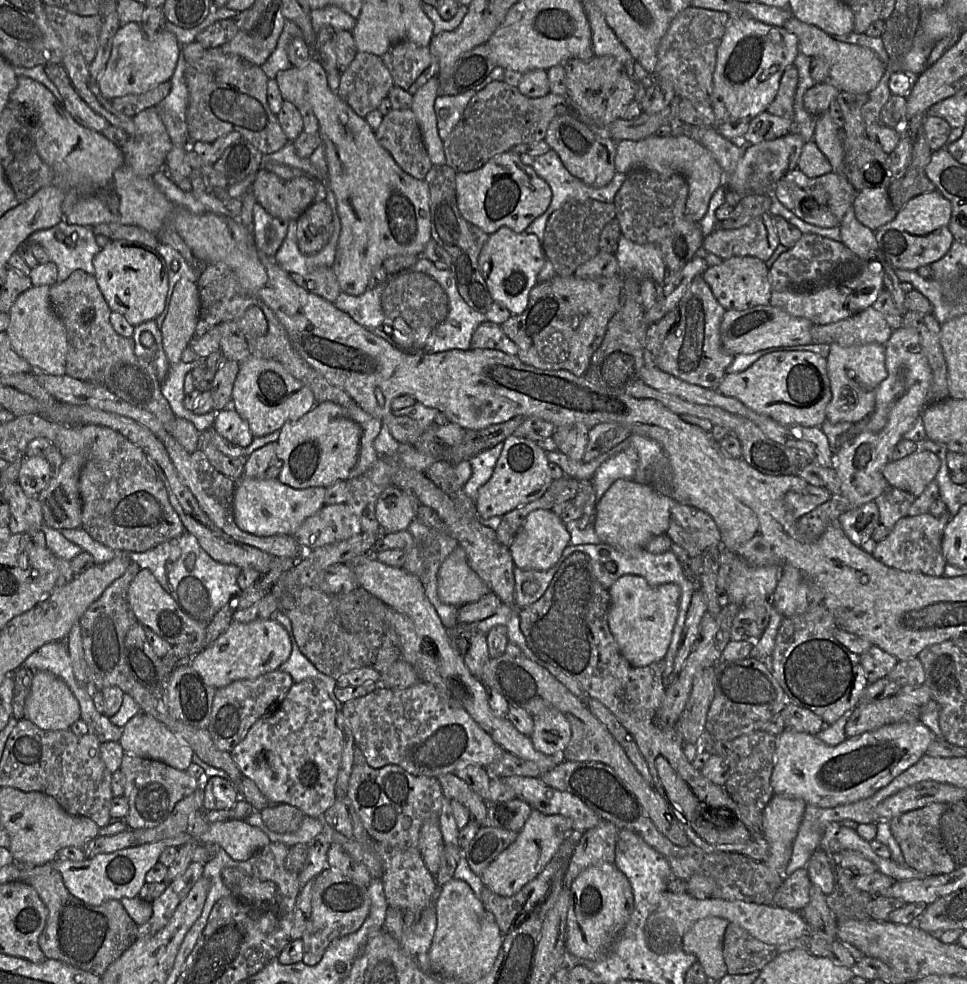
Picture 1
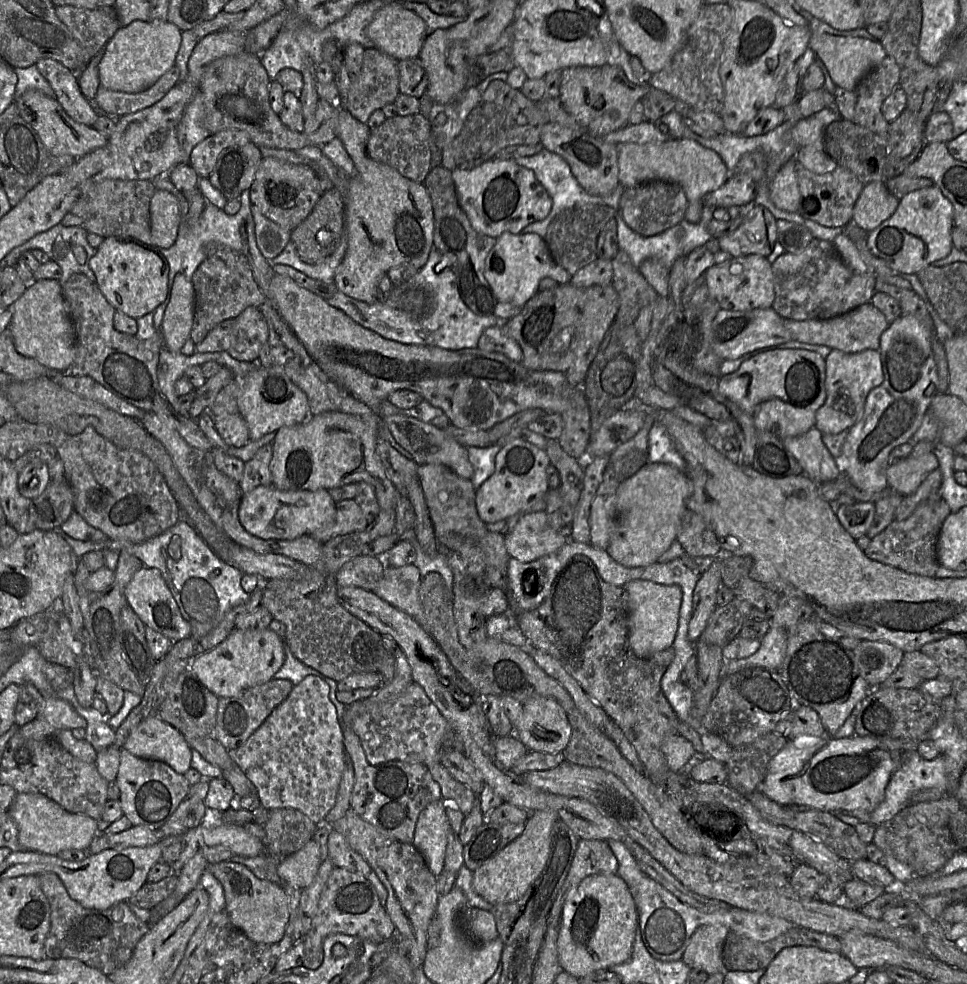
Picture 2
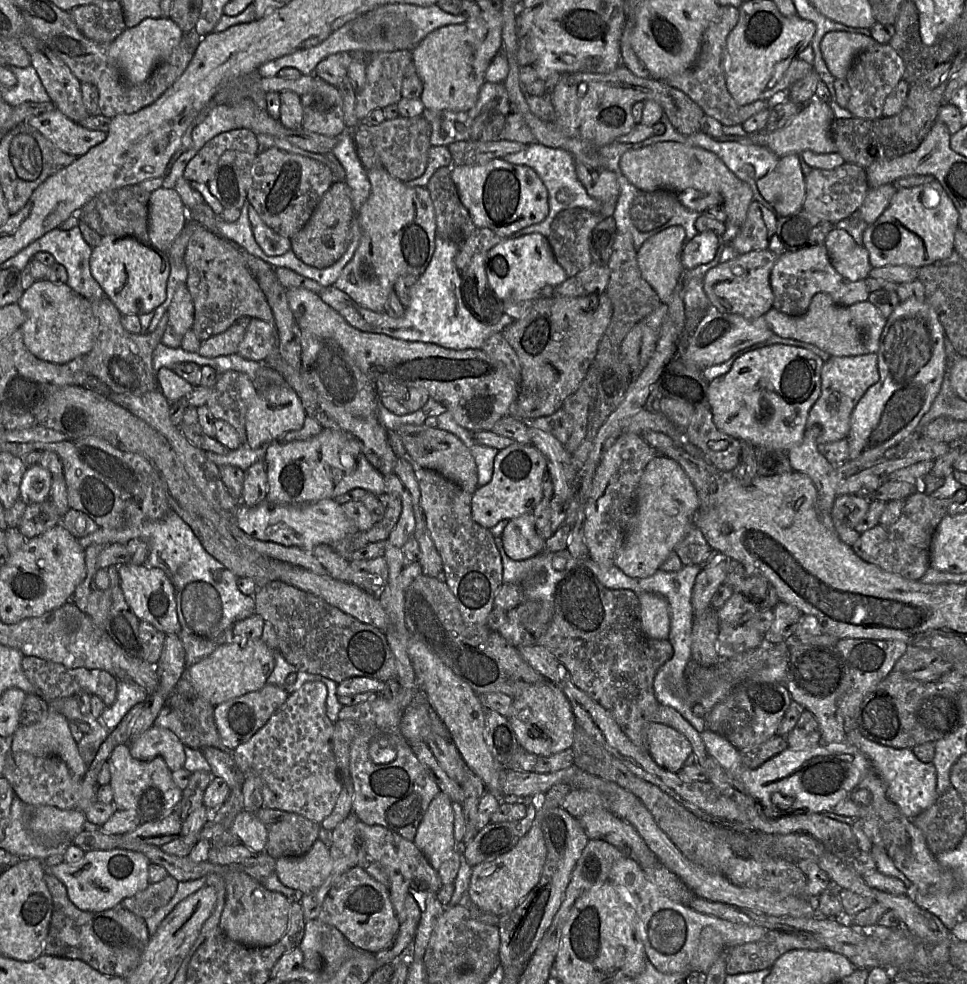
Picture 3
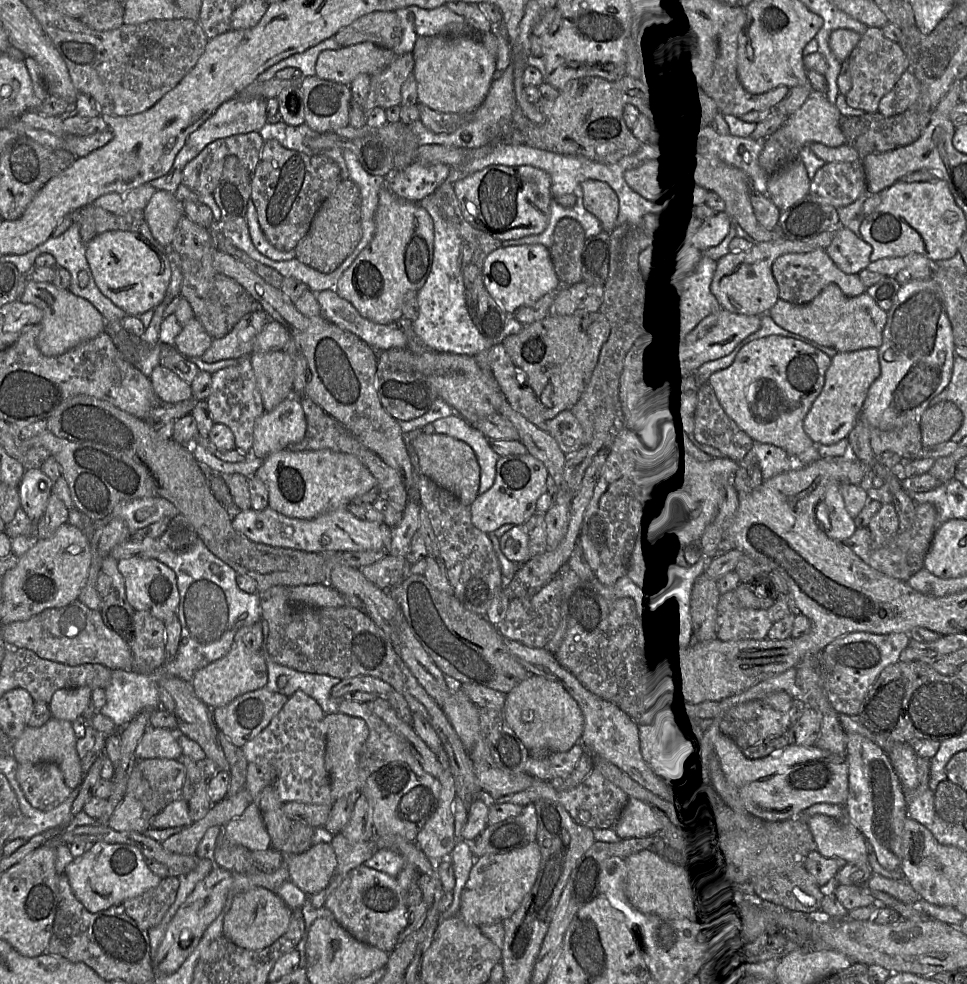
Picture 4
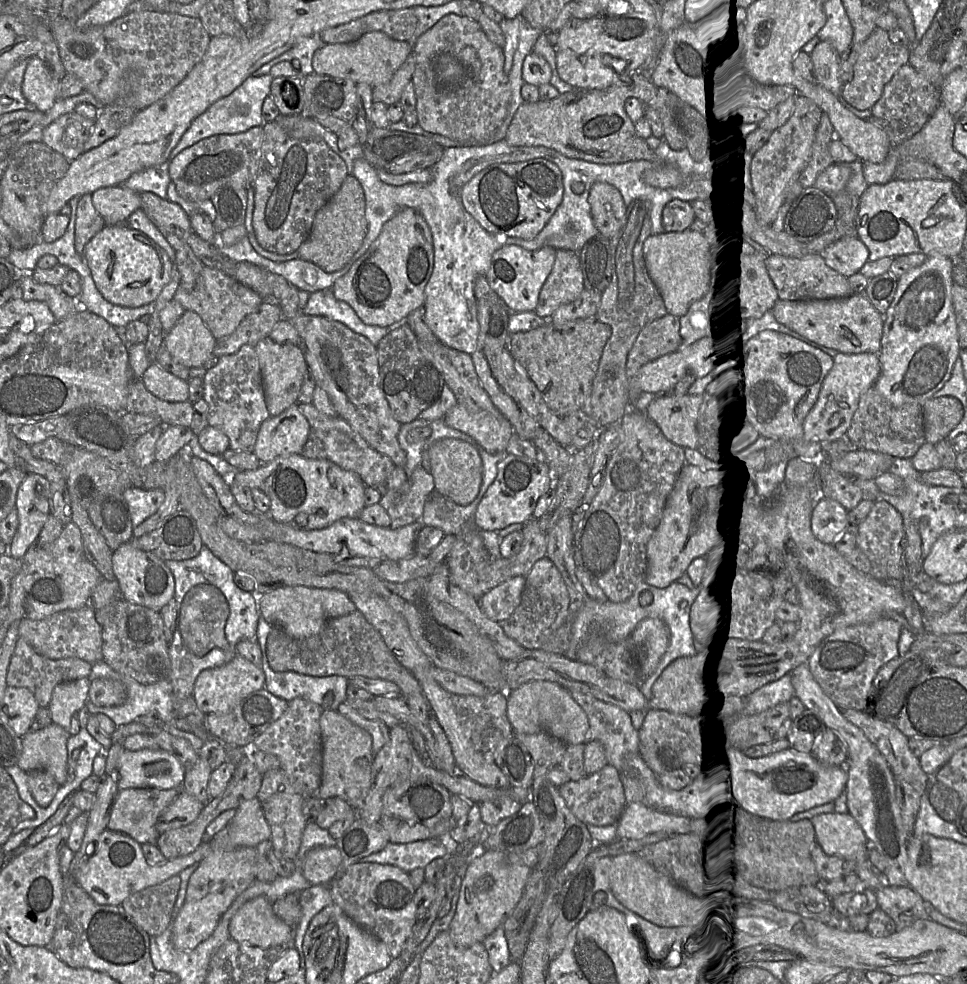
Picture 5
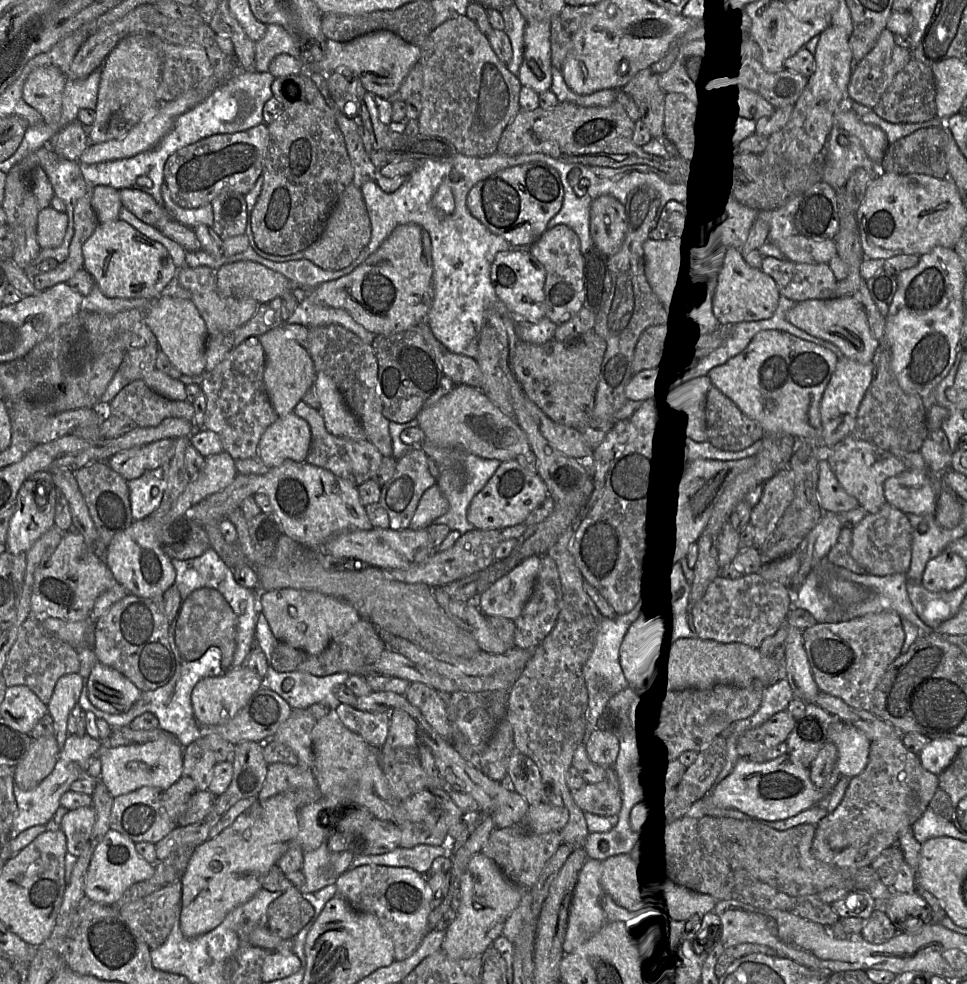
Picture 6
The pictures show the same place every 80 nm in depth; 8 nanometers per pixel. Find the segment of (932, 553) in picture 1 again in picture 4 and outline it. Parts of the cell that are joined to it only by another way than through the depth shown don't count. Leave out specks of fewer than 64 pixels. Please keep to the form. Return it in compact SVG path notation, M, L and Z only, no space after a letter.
M915 503L915 521L913 525L905 532L901 531L899 527L897 534L890 540L890 542L886 546L876 547L875 543L872 540L870 531L867 527L857 528L854 534L842 543L868 566L889 577L906 582L915 573L924 568L924 560L930 548L932 538L936 530L937 530L937 511L935 506L931 503Z

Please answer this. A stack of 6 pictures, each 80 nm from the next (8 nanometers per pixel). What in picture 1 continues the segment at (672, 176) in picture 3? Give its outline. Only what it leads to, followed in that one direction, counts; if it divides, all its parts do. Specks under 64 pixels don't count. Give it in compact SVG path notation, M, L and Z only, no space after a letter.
M651 135L642 140L617 142L616 172L627 175L638 168L654 170L664 175L682 174L689 186L685 215L689 221L695 223L699 223L704 217L712 195L719 187L724 186L724 173L713 154L687 135L670 135L664 138Z

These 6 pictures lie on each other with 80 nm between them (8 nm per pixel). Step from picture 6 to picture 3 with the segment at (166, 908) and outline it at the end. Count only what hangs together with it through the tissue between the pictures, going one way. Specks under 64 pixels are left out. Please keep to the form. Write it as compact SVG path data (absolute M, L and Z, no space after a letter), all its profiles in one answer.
M168 875L163 880L150 883L146 889L124 899L121 905L145 920L171 900L177 890L178 883L179 881Z

